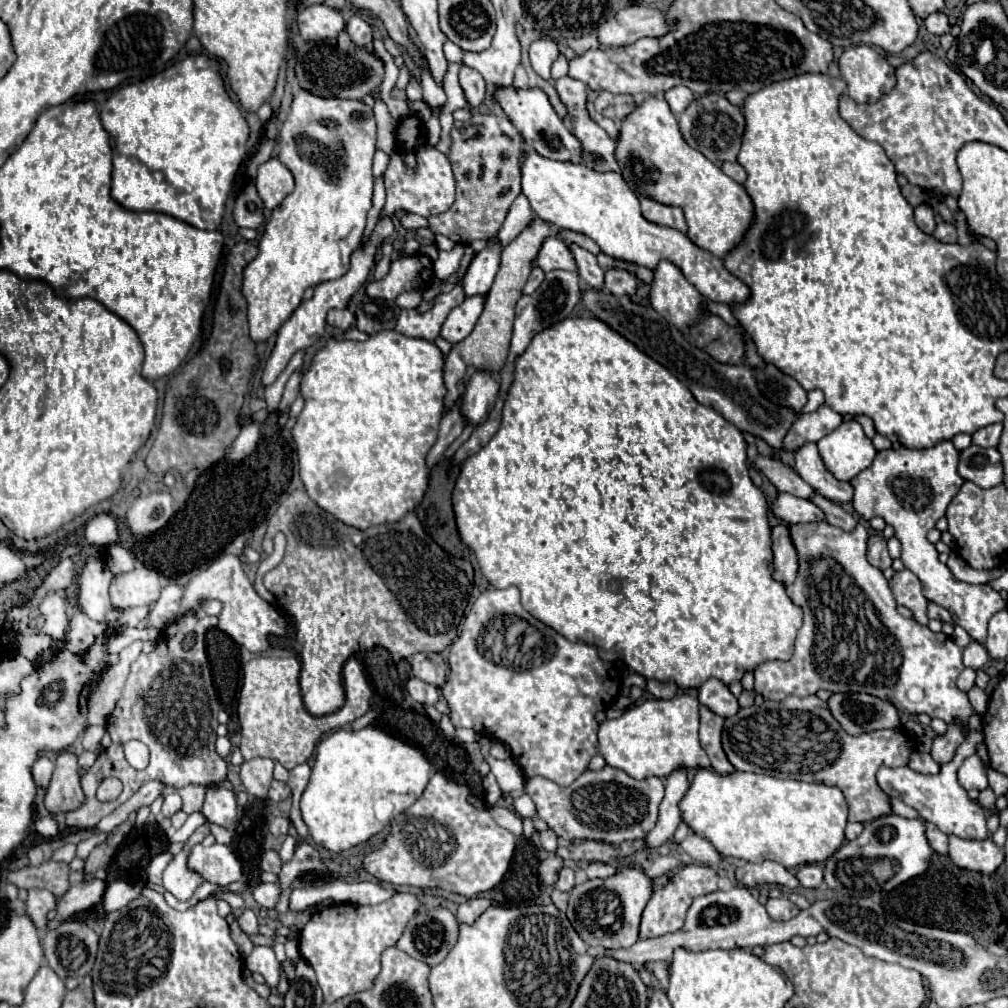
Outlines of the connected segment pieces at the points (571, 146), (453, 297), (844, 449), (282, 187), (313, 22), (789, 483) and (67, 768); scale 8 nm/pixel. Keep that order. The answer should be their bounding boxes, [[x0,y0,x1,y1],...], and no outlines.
[[497,86,579,164],[395,282,465,340],[817,420,877,482],[257,158,293,210],[297,4,345,40],[745,434,815,498],[45,752,85,814]]

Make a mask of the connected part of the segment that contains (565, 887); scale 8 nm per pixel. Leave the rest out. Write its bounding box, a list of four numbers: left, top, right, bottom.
[555,868,575,892]

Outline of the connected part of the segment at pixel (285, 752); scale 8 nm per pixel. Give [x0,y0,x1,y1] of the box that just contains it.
[237,656,371,770]

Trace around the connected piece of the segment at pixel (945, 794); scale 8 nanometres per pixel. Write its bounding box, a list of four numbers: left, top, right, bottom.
[877,762,989,840]

